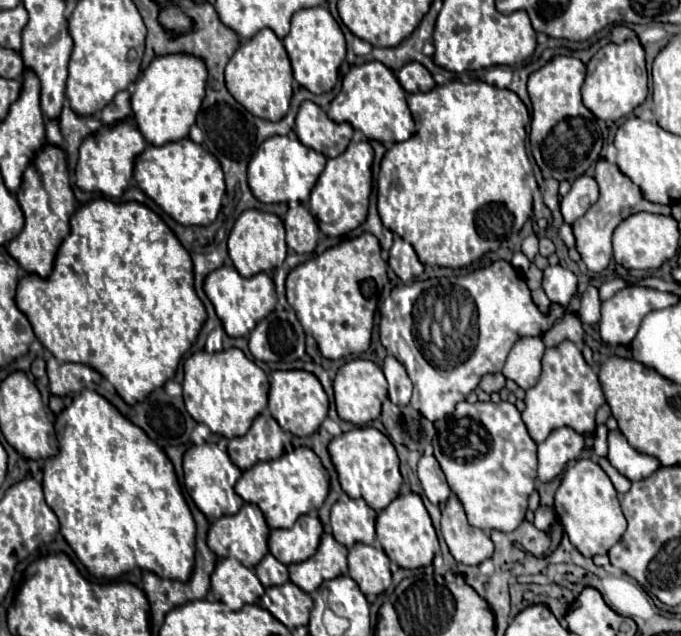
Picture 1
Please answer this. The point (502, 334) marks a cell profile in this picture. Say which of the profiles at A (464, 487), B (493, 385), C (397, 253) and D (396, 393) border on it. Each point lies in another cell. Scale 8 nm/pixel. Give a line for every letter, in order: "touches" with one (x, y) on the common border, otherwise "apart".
A: touches (451, 413)
B: touches (486, 374)
C: touches (411, 281)
D: touches (406, 371)

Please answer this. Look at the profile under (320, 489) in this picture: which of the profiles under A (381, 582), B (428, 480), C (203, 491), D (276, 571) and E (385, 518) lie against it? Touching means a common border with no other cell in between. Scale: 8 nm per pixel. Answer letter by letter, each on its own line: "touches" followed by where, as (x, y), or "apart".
A: apart
B: apart
C: touches (236, 492)
D: apart
E: apart

